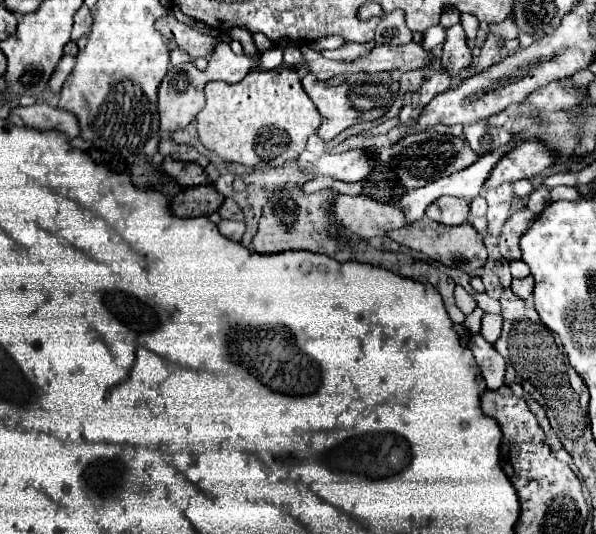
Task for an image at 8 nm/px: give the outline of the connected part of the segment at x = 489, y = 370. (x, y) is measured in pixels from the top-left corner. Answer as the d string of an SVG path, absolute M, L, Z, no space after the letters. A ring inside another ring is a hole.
M473 334L469 348L477 360L477 366L481 368L487 390L501 388L505 384L505 362L493 350L493 344L489 344L481 334Z

